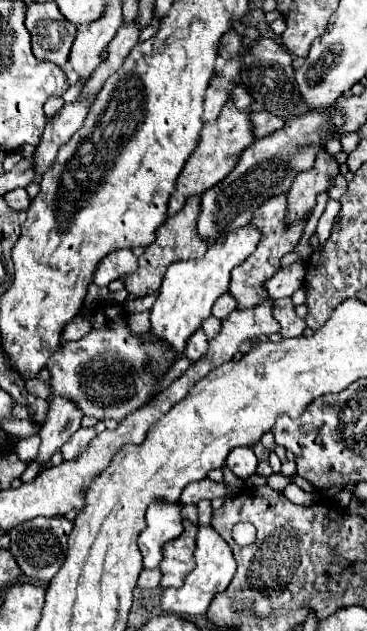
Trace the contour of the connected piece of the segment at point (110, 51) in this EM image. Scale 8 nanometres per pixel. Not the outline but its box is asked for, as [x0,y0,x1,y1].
[79,22,139,100]

